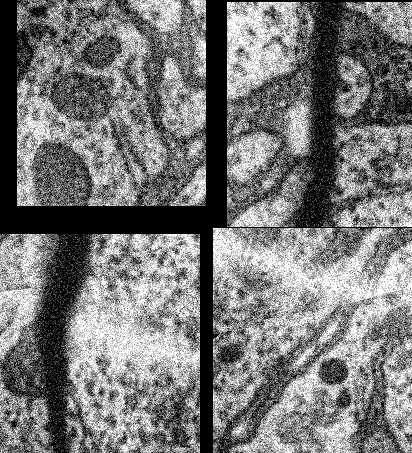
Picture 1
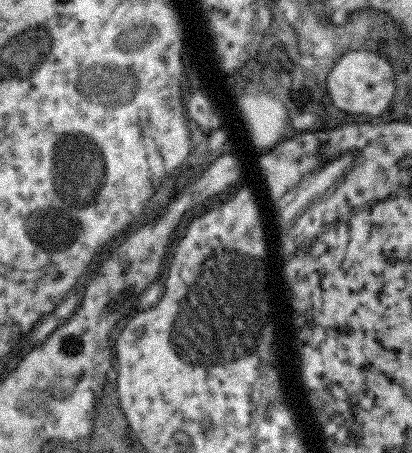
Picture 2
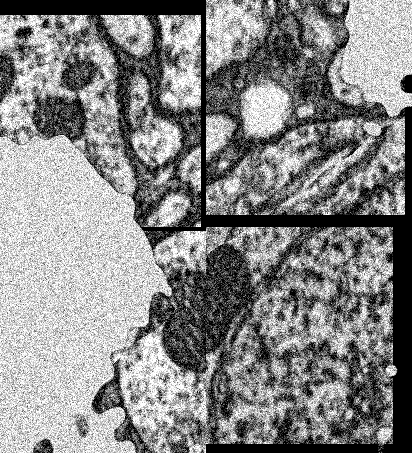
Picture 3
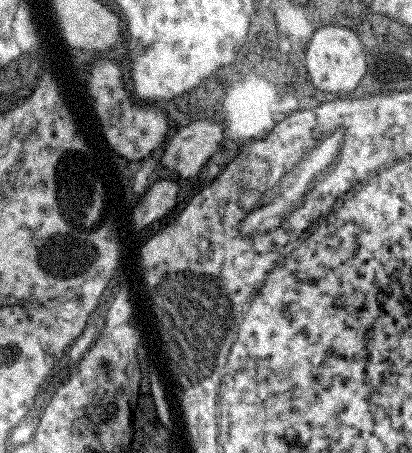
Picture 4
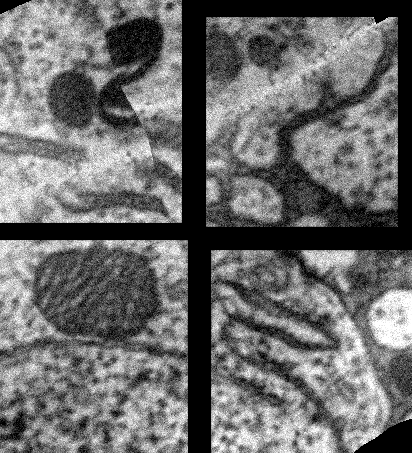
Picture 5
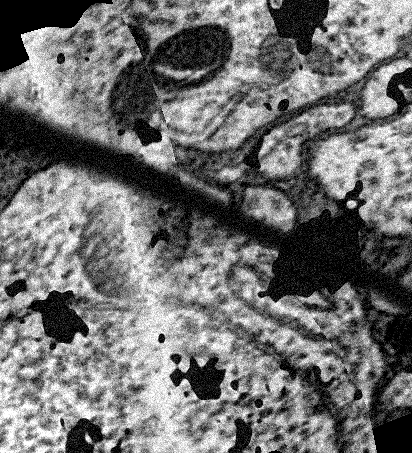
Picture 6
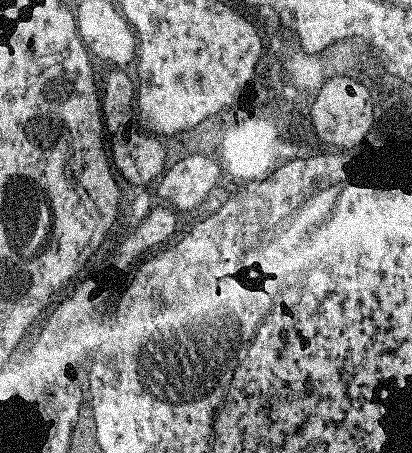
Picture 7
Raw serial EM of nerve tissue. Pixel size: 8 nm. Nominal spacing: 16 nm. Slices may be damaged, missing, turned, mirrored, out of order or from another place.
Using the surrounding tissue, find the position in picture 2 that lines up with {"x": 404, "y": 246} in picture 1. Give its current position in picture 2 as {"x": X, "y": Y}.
{"x": 205, "y": 216}

